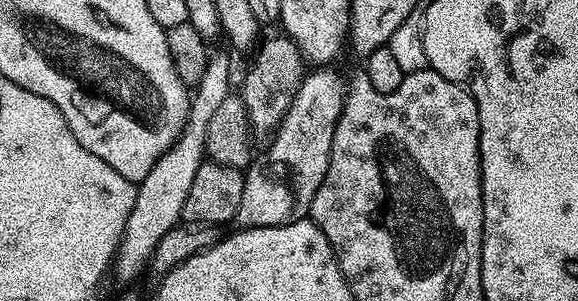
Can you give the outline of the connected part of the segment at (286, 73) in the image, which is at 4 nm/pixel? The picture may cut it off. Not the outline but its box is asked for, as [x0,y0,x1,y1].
[240,37,304,132]

